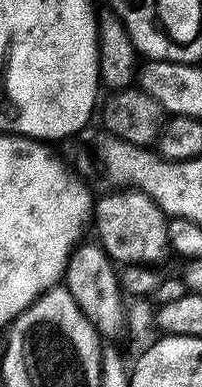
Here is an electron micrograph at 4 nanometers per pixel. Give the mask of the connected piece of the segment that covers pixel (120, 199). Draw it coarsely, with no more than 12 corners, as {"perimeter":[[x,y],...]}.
{"perimeter":[[132,189],[95,203],[100,246],[121,265],[167,255],[167,216]]}

